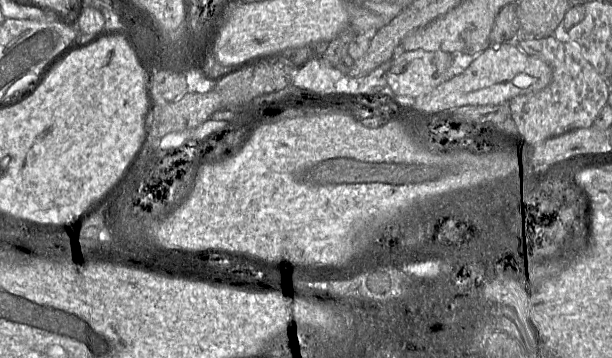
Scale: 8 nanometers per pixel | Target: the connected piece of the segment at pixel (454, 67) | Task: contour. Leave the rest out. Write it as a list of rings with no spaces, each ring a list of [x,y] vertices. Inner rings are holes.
[[[412,50],[398,52],[390,61],[387,83],[395,96],[418,97],[429,93],[441,83],[463,73],[478,54],[449,53],[441,50]]]

